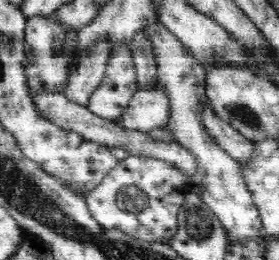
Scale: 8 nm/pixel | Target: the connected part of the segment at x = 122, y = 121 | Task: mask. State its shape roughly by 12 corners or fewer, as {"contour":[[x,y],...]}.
{"contour":[[158,83],[131,97],[117,120],[147,133],[168,124],[169,99]]}

